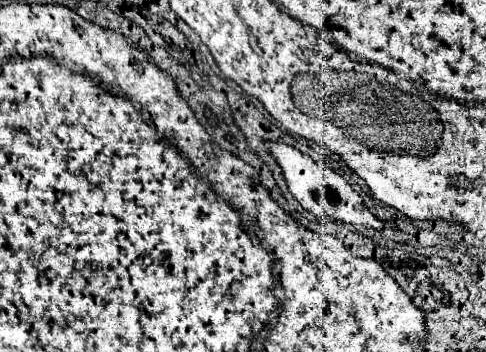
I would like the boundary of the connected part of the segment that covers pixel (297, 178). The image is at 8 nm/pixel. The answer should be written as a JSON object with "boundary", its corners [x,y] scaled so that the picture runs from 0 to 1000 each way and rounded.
{"boundary":[[[547,398],[543,409],[547,409],[551,432],[568,449],[572,472],[580,477],[580,500],[584,500],[584,511],[593,523],[597,551],[605,557],[609,574],[617,574],[617,585],[626,597],[642,602],[654,619],[679,619],[679,625],[712,631],[712,636],[724,636],[724,642],[761,642],[761,648],[774,648],[774,653],[786,648],[786,631],[757,602],[757,591],[749,585],[745,563],[683,477],[646,460],[634,438],[626,438],[626,432],[584,409],[584,403],[556,403],[556,398]]]}

